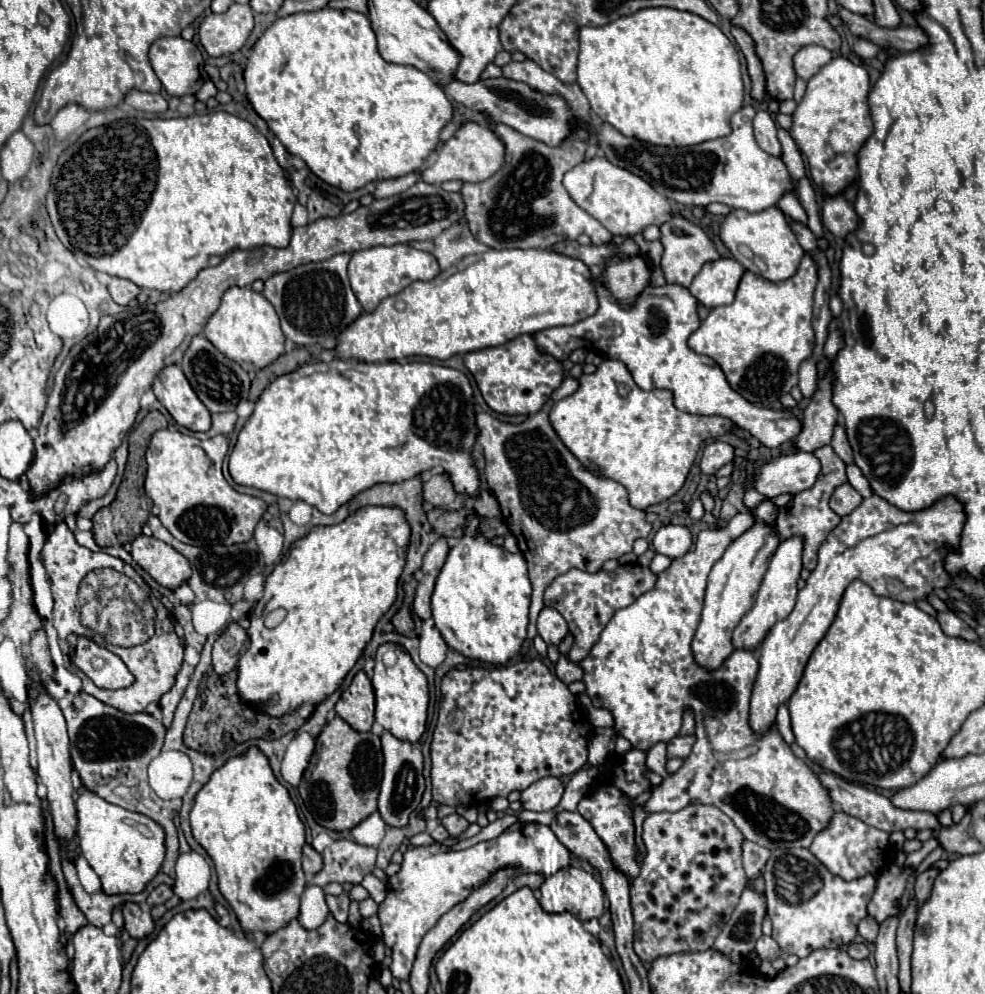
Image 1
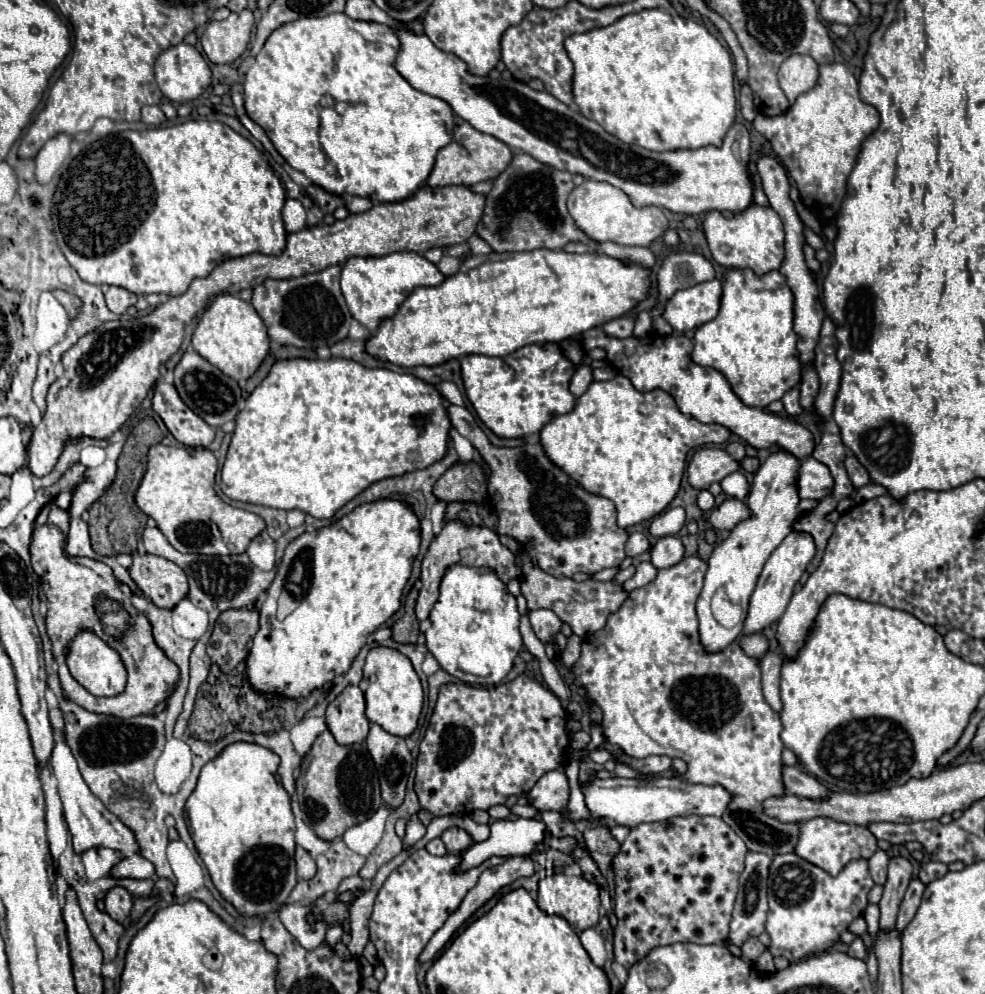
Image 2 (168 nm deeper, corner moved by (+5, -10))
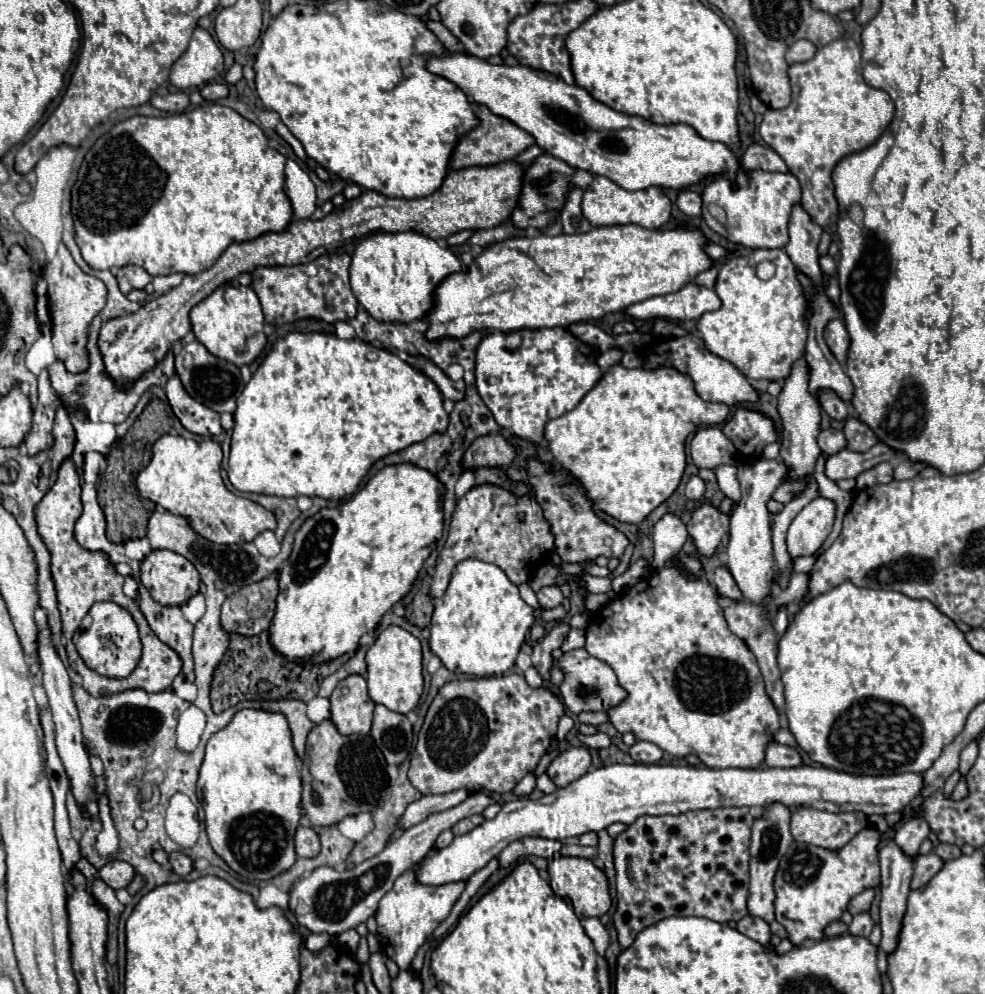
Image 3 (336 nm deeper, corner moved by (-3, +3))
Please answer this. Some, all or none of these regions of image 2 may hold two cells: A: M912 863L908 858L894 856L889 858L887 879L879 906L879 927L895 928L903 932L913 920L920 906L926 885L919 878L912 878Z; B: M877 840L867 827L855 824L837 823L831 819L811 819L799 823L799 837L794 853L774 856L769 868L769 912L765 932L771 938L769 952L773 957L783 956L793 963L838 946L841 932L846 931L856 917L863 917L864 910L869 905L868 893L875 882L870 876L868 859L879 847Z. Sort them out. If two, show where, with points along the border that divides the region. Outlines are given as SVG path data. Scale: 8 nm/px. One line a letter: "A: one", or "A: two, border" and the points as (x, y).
A: two, border (913, 879), (908, 884), (900, 900), (894, 927)
B: two, border (792, 853), (821, 867), (831, 875), (836, 875), (852, 859), (867, 859)

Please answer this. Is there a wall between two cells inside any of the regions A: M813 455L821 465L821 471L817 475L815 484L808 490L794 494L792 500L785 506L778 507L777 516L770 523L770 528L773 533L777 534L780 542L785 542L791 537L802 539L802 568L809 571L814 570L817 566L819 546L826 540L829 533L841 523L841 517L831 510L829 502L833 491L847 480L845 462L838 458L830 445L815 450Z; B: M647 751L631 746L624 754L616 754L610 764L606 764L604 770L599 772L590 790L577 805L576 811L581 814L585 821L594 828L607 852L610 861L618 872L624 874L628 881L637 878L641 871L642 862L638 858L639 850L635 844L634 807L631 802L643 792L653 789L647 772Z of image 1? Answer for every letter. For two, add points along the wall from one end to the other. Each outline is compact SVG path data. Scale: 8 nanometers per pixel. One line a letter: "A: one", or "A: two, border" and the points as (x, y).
A: one
B: one

